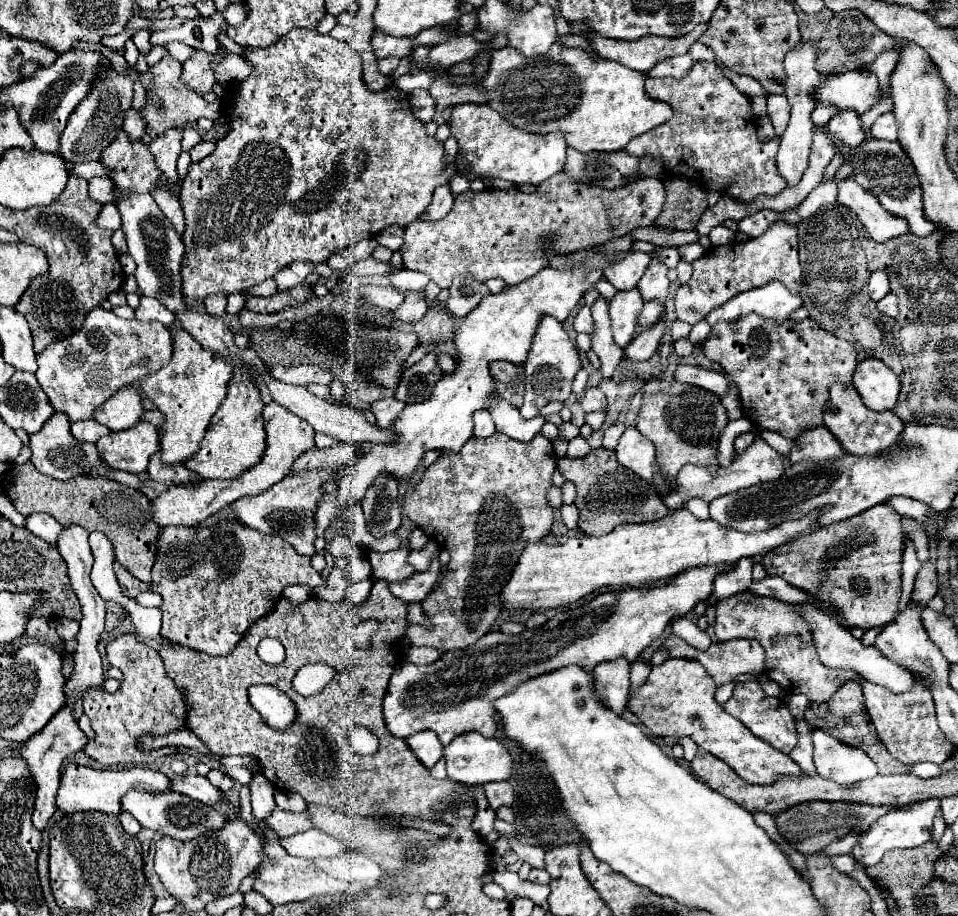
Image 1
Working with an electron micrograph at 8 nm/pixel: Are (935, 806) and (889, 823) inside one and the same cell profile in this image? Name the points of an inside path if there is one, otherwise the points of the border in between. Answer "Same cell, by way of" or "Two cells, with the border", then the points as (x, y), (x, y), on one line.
Same cell, by way of (912, 820)

